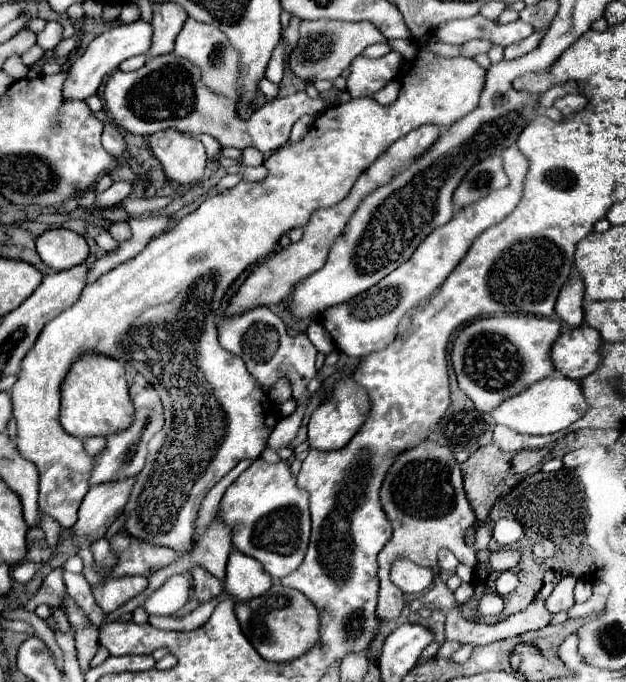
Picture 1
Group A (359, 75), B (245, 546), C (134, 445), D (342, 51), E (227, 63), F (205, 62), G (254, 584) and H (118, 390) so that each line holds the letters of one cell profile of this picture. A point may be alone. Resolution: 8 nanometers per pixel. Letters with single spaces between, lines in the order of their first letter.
A
B
C
D
E F
G
H

